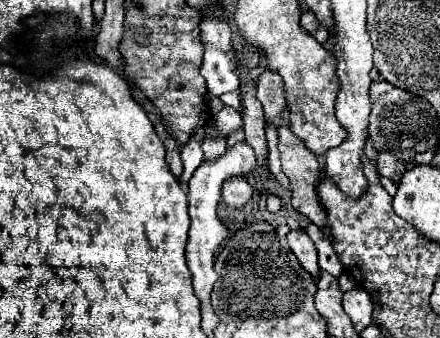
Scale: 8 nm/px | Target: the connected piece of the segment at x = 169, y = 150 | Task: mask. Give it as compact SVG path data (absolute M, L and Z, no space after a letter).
M160 122L156 124L156 132L158 132L160 140L162 140L162 142L164 142L164 146L166 146L166 162L168 162L168 168L170 168L170 172L176 176L176 180L180 180L180 176L182 176L180 148L178 148L176 140L174 140L174 138L170 138L170 134L166 132L166 128L164 128Z

